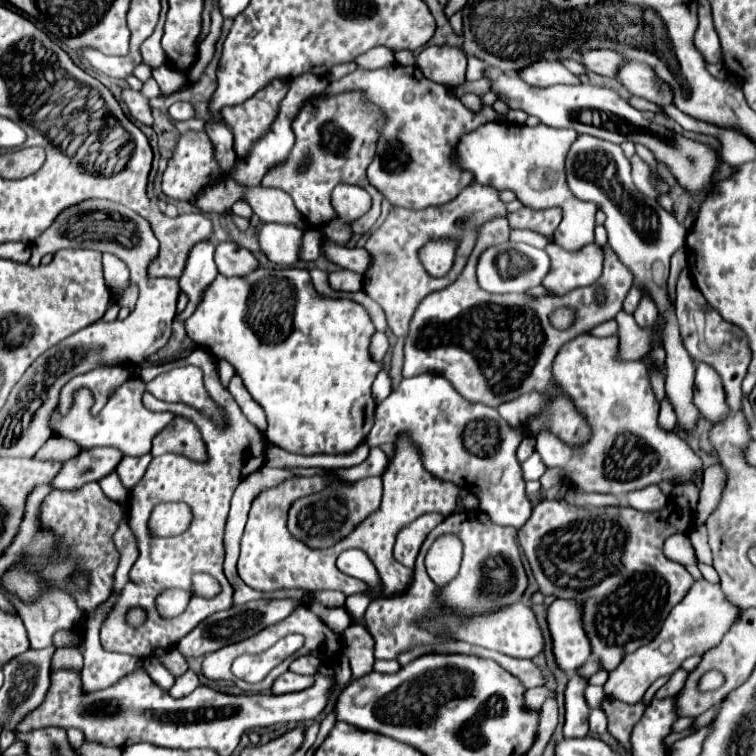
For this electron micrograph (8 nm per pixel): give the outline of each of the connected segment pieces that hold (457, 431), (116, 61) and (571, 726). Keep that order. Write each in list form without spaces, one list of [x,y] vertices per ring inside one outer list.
[[[421,374],[415,378],[403,378],[401,384],[375,408],[375,424],[371,434],[367,436],[369,446],[381,444],[395,444],[399,432],[409,432],[413,442],[419,446],[423,454],[425,468],[439,476],[441,480],[449,480],[465,492],[471,492],[479,498],[481,510],[491,516],[491,520],[499,526],[521,528],[531,516],[531,500],[525,494],[525,480],[521,472],[521,464],[517,462],[515,450],[523,440],[521,434],[511,428],[497,412],[497,408],[485,404],[473,404],[465,400],[451,382],[441,374]]]
[[[83,50],[83,56],[89,60],[89,64],[93,68],[97,68],[99,72],[113,76],[113,78],[127,78],[127,76],[131,76],[133,68],[137,64],[141,64],[139,52],[135,52],[135,56],[127,54],[125,58],[119,58],[119,56],[105,56],[105,54],[95,52],[95,50]]]
[[[573,674],[567,688],[565,688],[565,724],[563,736],[565,738],[585,738],[589,732],[589,706],[585,702],[585,686],[587,680],[579,674]]]

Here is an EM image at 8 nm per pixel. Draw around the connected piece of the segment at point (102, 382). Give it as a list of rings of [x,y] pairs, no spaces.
[[[105,366],[89,371],[86,374],[81,374],[81,376],[75,376],[73,380],[69,380],[63,386],[58,408],[61,408],[61,412],[68,412],[73,403],[74,393],[79,388],[89,388],[91,394],[93,394],[93,400],[95,400],[91,413],[97,416],[101,408],[105,406],[109,394],[115,388],[119,388],[127,380],[127,376],[130,376],[130,368],[127,366]]]

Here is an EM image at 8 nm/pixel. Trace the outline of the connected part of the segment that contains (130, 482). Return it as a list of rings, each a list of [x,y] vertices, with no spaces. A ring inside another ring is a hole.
[[[145,454],[145,456],[139,456],[139,458],[135,458],[135,456],[133,456],[133,458],[131,458],[131,456],[125,456],[125,458],[119,462],[119,466],[115,468],[115,472],[119,474],[123,486],[131,490],[131,488],[143,478],[149,462],[151,462],[151,454]]]

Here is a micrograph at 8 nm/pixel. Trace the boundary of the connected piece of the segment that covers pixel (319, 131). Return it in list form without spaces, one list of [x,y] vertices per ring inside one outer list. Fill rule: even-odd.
[[[349,90],[335,96],[313,96],[311,100],[305,102],[301,112],[293,120],[293,132],[295,132],[293,152],[287,156],[283,164],[277,164],[275,168],[269,170],[267,178],[261,181],[262,186],[281,188],[287,194],[291,194],[295,200],[295,208],[307,220],[309,216],[313,216],[315,224],[323,224],[335,218],[335,210],[331,208],[329,200],[331,200],[331,190],[337,184],[349,182],[361,186],[371,194],[373,204],[363,218],[353,222],[353,232],[365,234],[379,218],[381,200],[383,200],[383,196],[369,184],[365,176],[365,170],[375,156],[375,148],[383,124],[385,124],[383,112],[375,104],[371,104],[365,98],[365,94],[359,90]],[[305,158],[311,158],[311,166],[301,174],[297,168]]]

